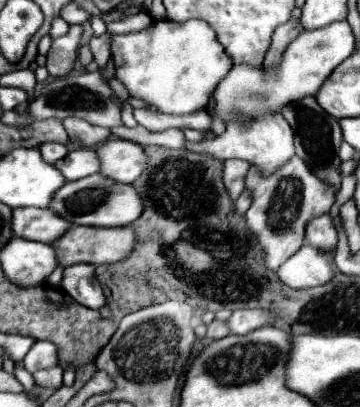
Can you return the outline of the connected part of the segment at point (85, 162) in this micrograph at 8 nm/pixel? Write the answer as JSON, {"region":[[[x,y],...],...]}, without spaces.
{"region":[[[80,148],[80,150],[68,152],[68,156],[58,160],[54,166],[60,168],[60,174],[66,180],[80,180],[84,176],[90,176],[90,174],[98,172],[100,164],[98,164],[98,158],[96,158],[94,150]]]}

